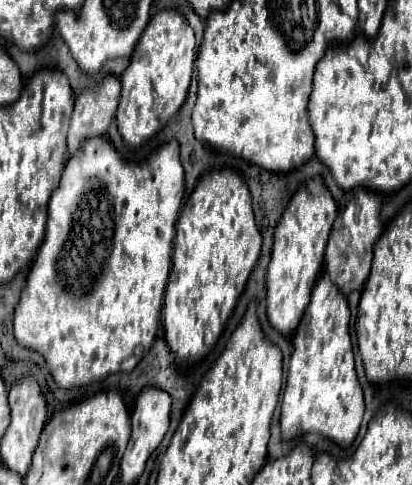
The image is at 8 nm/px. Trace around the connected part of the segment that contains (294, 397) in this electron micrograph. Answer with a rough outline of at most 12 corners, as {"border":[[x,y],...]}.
{"border":[[318,275],[294,335],[284,439],[356,439],[346,297]]}

